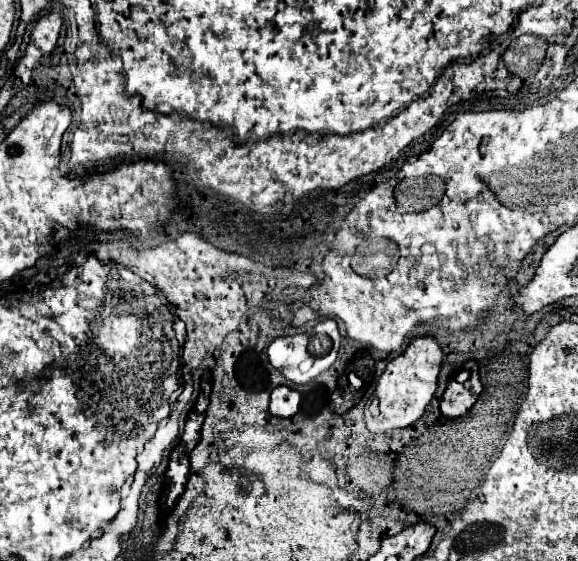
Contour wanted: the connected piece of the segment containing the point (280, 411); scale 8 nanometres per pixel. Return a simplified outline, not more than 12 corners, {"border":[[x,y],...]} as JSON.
{"border":[[276,386],[270,394],[270,412],[292,418],[300,408],[300,392]]}

